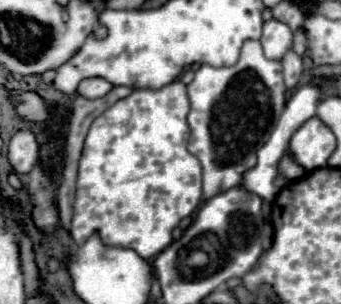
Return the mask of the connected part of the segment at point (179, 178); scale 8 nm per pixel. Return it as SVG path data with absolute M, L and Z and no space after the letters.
M175 80L161 90L133 90L133 94L117 100L93 120L79 160L75 214L71 220L71 236L77 246L85 244L93 234L99 234L103 244L131 248L149 260L173 242L173 228L199 208L203 196L201 162L187 150L187 112L187 88L181 80Z

